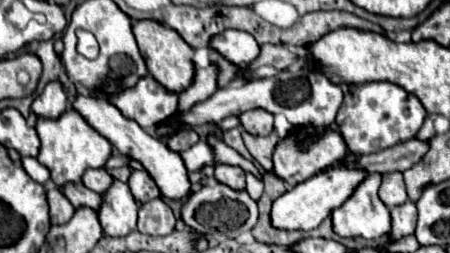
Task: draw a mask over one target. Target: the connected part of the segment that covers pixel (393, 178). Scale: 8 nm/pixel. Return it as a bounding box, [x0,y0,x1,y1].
[378,172,408,208]

